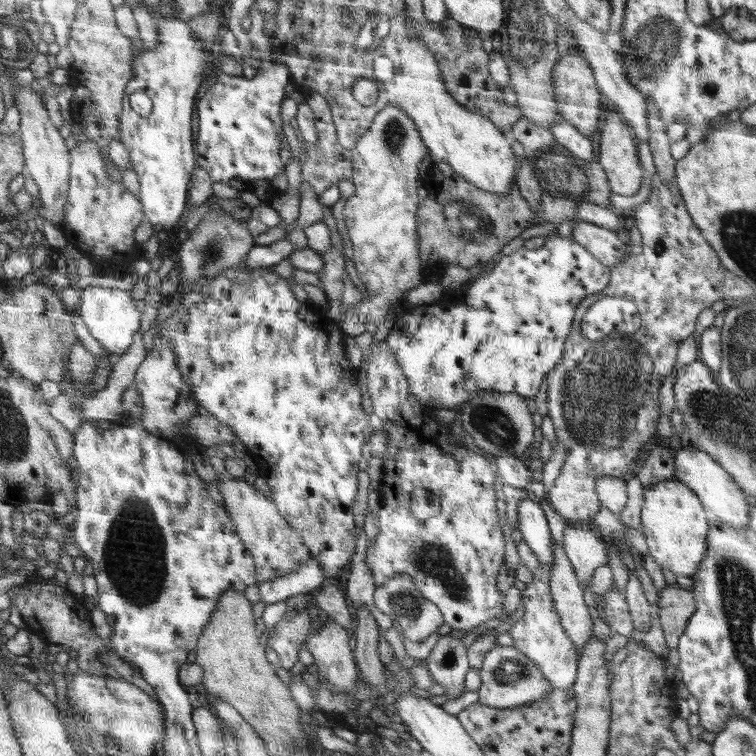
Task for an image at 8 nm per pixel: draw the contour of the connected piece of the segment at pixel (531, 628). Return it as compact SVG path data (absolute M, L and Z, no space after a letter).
M534 578L527 585L524 593L525 605L528 609L524 616L507 631L514 640L514 647L522 651L529 659L540 668L548 682L555 687L573 687L578 677L579 655L576 654L576 646L568 638L567 631L562 626L562 620L555 610L555 602L549 589L549 583Z

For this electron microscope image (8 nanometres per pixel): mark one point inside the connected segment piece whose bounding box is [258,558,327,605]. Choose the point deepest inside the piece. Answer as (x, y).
(309, 576)

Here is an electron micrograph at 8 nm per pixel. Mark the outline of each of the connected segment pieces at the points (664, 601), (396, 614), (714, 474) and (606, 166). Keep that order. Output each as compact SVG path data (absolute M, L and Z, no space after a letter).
M667 585L658 592L656 610L660 613L659 620L667 646L679 646L678 638L686 632L687 623L697 609L695 594L689 589Z
M402 573L392 577L383 585L378 585L375 588L373 597L374 606L393 621L396 620L402 627L404 636L414 642L420 642L420 640L421 642L422 640L427 642L430 634L445 630L443 614L439 607L430 599L424 597L424 594L420 592L419 587L416 586L410 575Z
M688 444L675 452L675 475L678 481L690 487L699 496L703 509L708 510L714 520L720 520L732 528L748 528L750 522L750 505L741 488L734 488L736 482L730 478L731 474L709 454Z
M607 114L605 121L600 134L599 163L606 173L612 192L632 196L638 192L644 174L640 168L636 142L619 114Z

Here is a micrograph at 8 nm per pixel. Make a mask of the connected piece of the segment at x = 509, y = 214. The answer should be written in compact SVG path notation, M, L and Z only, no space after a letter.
M438 163L440 170L440 182L437 187L434 187L434 192L430 191L426 198L420 203L418 210L418 228L420 234L420 262L423 262L424 266L433 267L442 260L446 260L446 264L458 264L466 268L474 266L478 263L488 263L489 260L495 254L499 253L510 240L514 240L516 236L531 226L539 224L546 224L546 222L552 222L552 224L560 225L564 221L568 221L574 211L576 211L576 205L578 201L558 198L548 191L542 192L542 203L540 203L540 209L538 211L532 211L530 205L528 205L527 199L520 196L518 186L514 184L512 190L508 192L508 196L504 194L494 194L494 192L488 192L480 188L476 188L474 184L470 184L467 180L464 180L456 170L450 168L449 165Z

